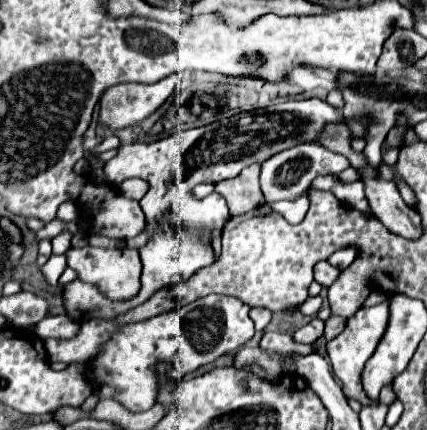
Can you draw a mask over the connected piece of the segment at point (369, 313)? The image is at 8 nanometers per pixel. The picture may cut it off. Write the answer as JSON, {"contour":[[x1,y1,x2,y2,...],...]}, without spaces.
{"contour":[[383,301,375,307,361,307,353,317,347,319,347,325,345,329,327,343,327,355,329,355,329,361,331,361,331,369,335,373,337,379,341,379,341,389,345,393,347,399,357,399,361,405,377,405,377,401,369,399,365,389,363,389,363,383,361,383,361,373,363,373,363,367,367,363,367,359,373,355,379,339,383,337,385,333,385,325,387,325,387,315,389,315,389,303]]}

